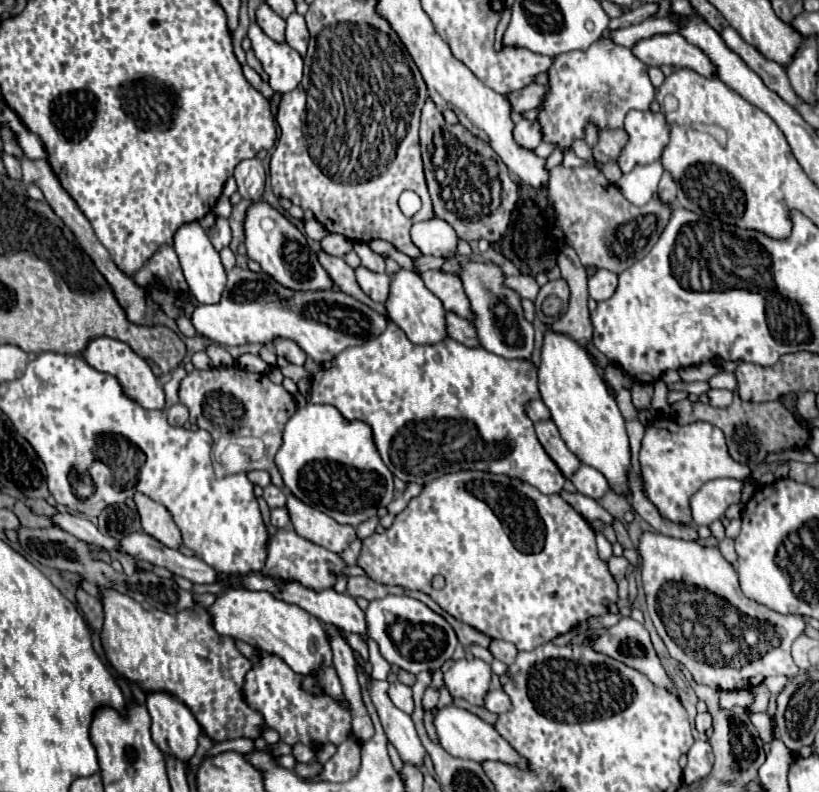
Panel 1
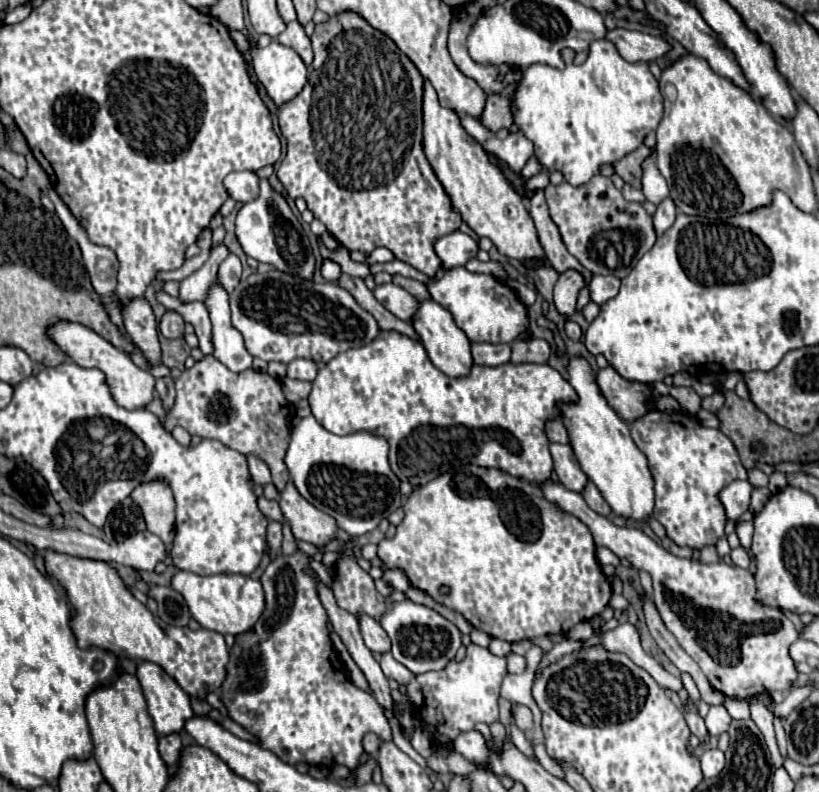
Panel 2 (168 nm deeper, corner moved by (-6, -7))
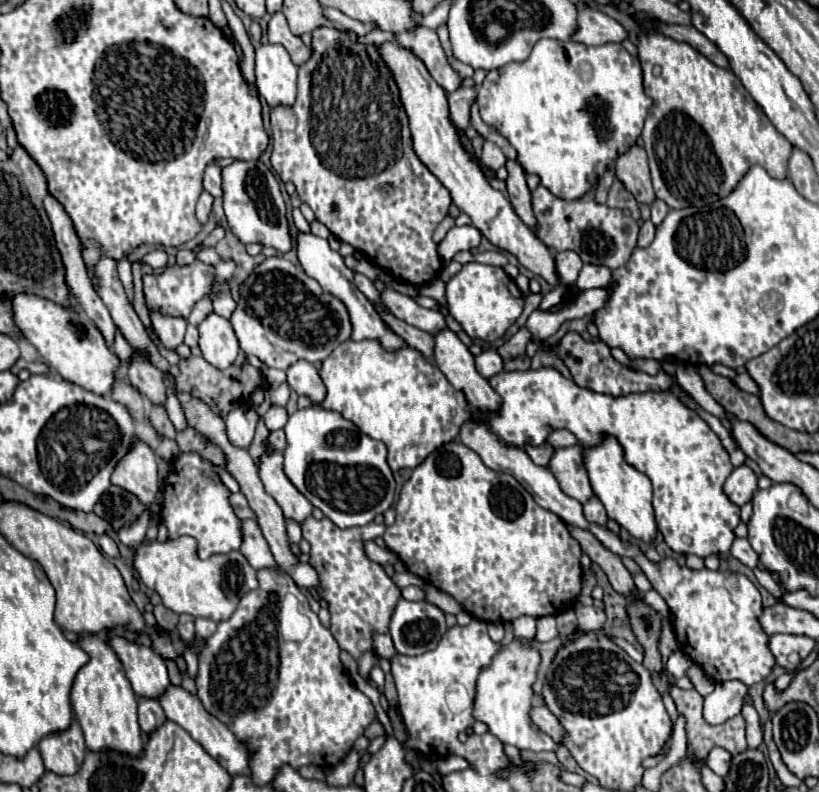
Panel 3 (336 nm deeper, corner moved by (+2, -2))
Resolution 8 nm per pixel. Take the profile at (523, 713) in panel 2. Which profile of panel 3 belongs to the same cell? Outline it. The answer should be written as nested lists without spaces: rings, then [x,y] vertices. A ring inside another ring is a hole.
[[[533,707],[533,709],[529,711],[529,717],[531,717],[533,725],[537,725],[543,733],[547,733],[549,737],[553,737],[553,741],[561,743],[561,737],[563,737],[561,725],[559,725],[559,721],[549,713],[547,707]]]

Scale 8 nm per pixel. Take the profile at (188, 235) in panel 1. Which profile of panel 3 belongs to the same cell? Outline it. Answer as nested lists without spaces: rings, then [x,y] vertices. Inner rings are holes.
[[[211,311],[199,325],[199,347],[203,357],[217,369],[227,369],[239,355],[239,341],[229,319]]]

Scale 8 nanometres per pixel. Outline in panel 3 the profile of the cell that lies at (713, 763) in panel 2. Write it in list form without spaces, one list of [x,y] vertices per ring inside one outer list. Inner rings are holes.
[[[713,747],[711,751],[709,751],[709,755],[707,755],[707,767],[709,769],[713,769],[717,775],[725,775],[727,771],[729,771],[729,761],[731,761],[731,753],[729,751],[725,751],[725,749],[721,749],[721,747]]]

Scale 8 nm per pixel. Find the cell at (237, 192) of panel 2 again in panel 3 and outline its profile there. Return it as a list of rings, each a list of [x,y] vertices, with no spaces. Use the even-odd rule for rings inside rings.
[[[209,165],[209,169],[205,169],[205,177],[203,177],[205,191],[209,191],[213,197],[221,197],[223,195],[221,183],[223,183],[221,167],[219,165]]]

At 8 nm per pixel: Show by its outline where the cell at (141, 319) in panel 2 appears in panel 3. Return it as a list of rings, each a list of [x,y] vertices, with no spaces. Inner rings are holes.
[[[133,349],[133,355],[127,365],[127,377],[129,377],[129,383],[135,389],[141,389],[141,393],[145,393],[145,397],[151,403],[165,403],[163,373],[149,361],[145,353]]]

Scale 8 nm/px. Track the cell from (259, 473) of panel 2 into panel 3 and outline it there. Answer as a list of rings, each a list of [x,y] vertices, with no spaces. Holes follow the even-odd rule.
[[[235,409],[233,413],[229,413],[225,423],[227,423],[227,437],[231,445],[239,449],[249,449],[255,435],[257,421],[259,415],[255,409]]]

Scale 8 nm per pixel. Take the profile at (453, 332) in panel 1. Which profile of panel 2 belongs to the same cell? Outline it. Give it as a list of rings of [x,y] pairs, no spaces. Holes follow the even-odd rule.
[[[475,342],[471,344],[473,360],[479,366],[501,366],[511,358],[509,344],[489,344],[489,342]]]

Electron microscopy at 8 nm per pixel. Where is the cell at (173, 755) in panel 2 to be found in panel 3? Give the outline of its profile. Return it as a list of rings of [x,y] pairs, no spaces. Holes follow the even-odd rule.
[[[137,699],[139,701],[139,725],[145,735],[151,735],[157,727],[161,727],[167,717],[155,699]]]

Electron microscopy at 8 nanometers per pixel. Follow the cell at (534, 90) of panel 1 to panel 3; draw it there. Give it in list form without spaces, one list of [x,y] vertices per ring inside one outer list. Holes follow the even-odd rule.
[[[461,87],[449,97],[449,111],[453,117],[453,123],[465,131],[471,127],[471,105],[477,101],[477,89],[475,87]]]

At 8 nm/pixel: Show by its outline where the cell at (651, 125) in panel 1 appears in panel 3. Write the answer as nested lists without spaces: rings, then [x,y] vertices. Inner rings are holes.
[[[655,199],[655,201],[651,203],[651,221],[653,221],[655,225],[659,225],[659,223],[665,219],[667,211],[669,211],[669,207],[667,207],[663,201]]]

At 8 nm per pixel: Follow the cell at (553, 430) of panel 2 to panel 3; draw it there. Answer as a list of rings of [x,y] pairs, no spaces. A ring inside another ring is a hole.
[[[557,429],[557,431],[551,431],[551,435],[547,437],[547,443],[553,447],[569,447],[569,445],[577,445],[577,437],[567,429]]]

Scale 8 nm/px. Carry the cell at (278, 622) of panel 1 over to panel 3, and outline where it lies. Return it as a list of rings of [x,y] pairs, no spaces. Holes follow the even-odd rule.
[[[181,537],[177,541],[165,543],[143,543],[141,549],[135,551],[135,569],[141,581],[161,595],[167,609],[193,617],[213,619],[217,623],[227,621],[249,587],[257,587],[255,569],[239,551],[201,561],[195,549],[197,545],[191,537]]]

